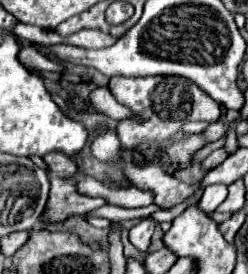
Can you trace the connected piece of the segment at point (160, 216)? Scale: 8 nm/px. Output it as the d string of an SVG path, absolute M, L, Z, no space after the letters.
M194 197L192 199L188 199L186 203L182 203L182 205L176 205L170 210L162 210L159 209L156 212L152 213L151 216L154 217L159 223L162 222L172 222L178 215L180 215L188 205L192 205L194 203Z

